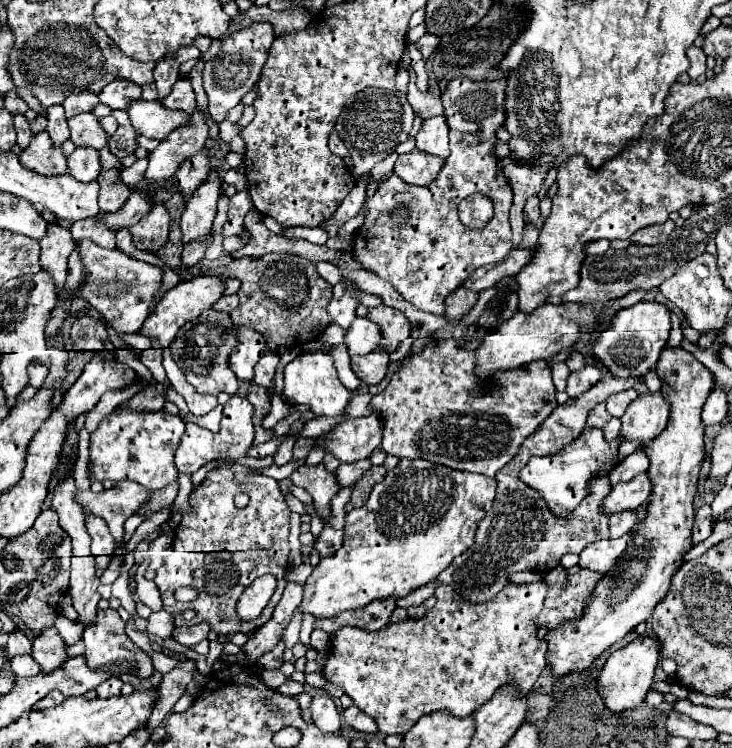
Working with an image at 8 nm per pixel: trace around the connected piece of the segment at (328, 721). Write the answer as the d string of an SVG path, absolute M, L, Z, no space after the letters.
M316 695L312 705L310 705L310 711L312 711L312 723L318 725L318 729L340 731L340 725L342 725L340 713L338 713L338 709L330 697Z

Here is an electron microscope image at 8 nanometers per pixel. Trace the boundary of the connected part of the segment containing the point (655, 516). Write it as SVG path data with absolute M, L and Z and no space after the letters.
M666 347L656 363L656 375L662 381L664 399L670 403L670 419L664 433L646 447L650 459L648 475L654 485L648 515L644 523L636 525L636 537L632 539L628 553L624 553L624 561L596 585L590 603L584 609L584 617L548 631L548 665L556 675L586 669L602 651L620 641L638 623L644 623L652 615L656 603L668 593L672 575L680 569L684 553L692 547L692 499L704 459L704 423L700 413L714 387L714 373L692 353L680 347Z

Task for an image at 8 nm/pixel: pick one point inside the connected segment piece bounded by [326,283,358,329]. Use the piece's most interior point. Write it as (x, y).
(341, 309)

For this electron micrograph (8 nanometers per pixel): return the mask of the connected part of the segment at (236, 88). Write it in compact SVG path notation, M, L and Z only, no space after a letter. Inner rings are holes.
M252 23L240 31L230 33L220 47L218 57L206 61L204 67L204 89L208 95L208 111L212 121L220 123L226 119L228 111L236 107L242 97L252 89L252 85L260 79L260 69L266 61L266 53L272 45L272 25L270 23Z

